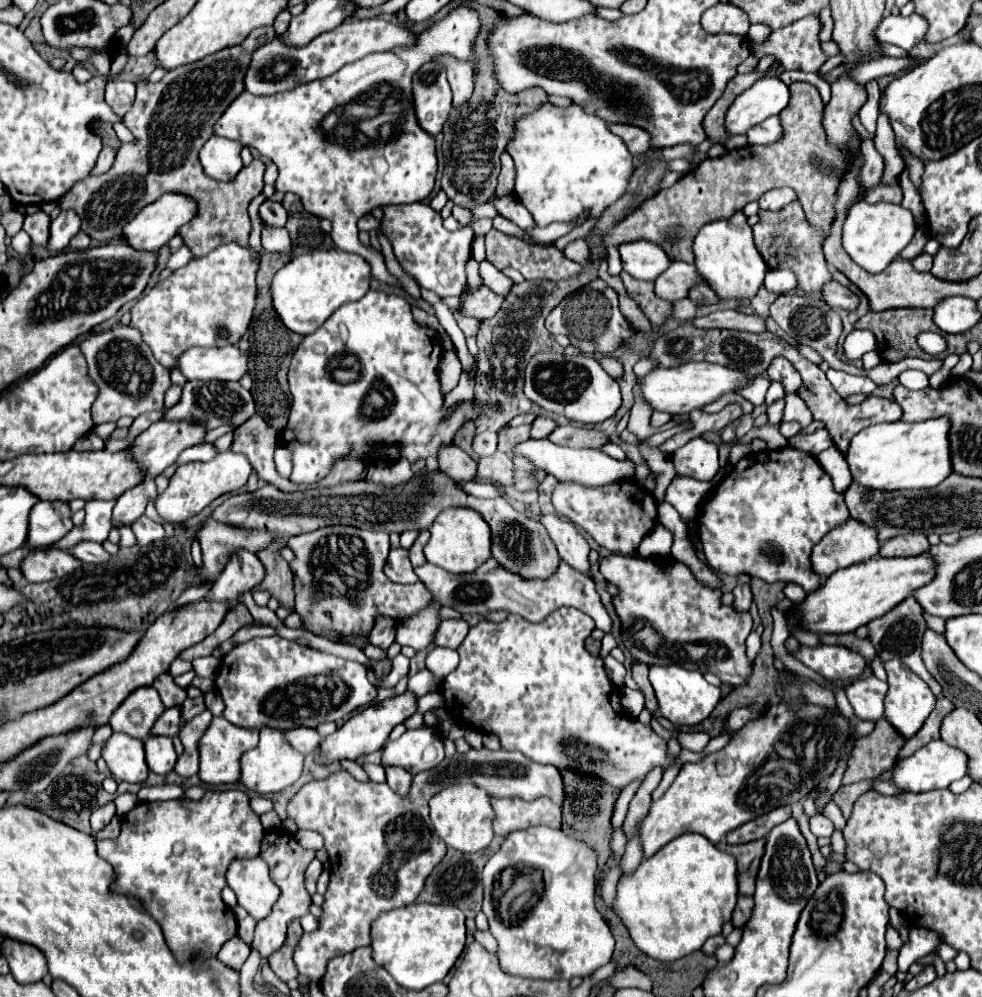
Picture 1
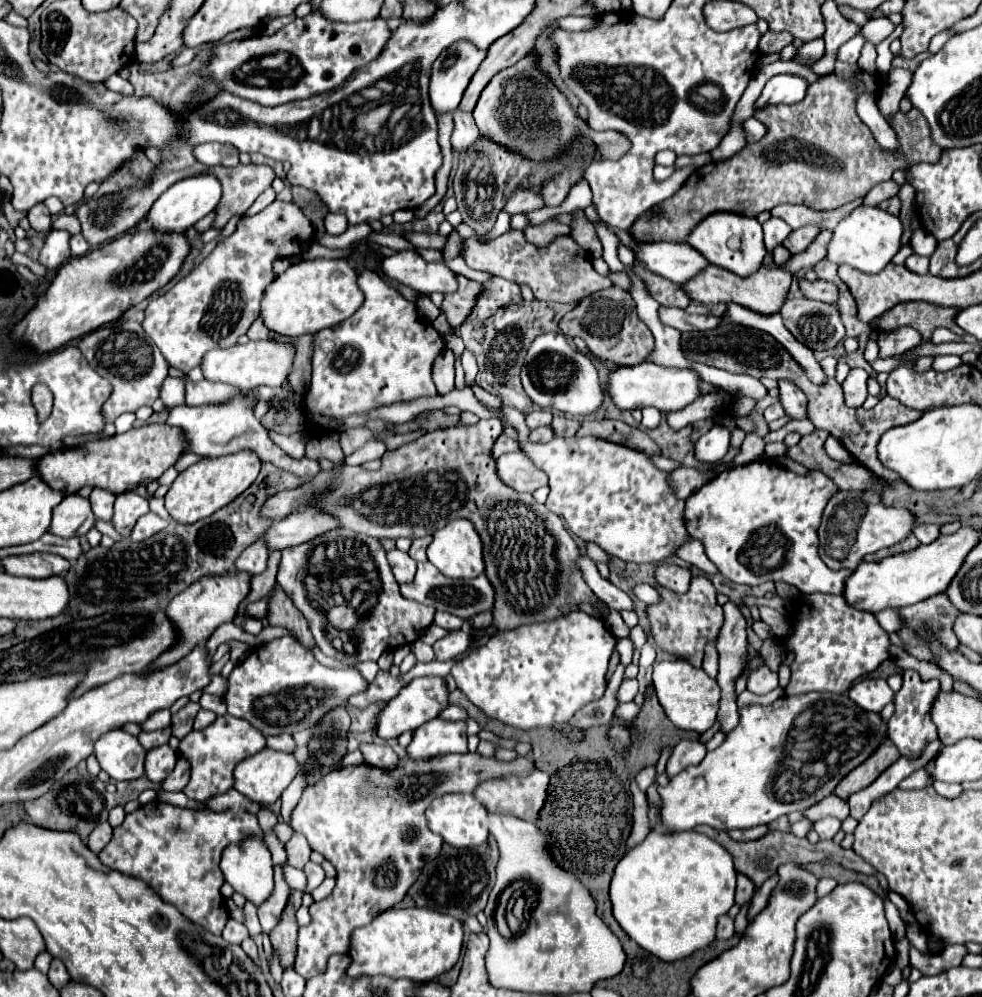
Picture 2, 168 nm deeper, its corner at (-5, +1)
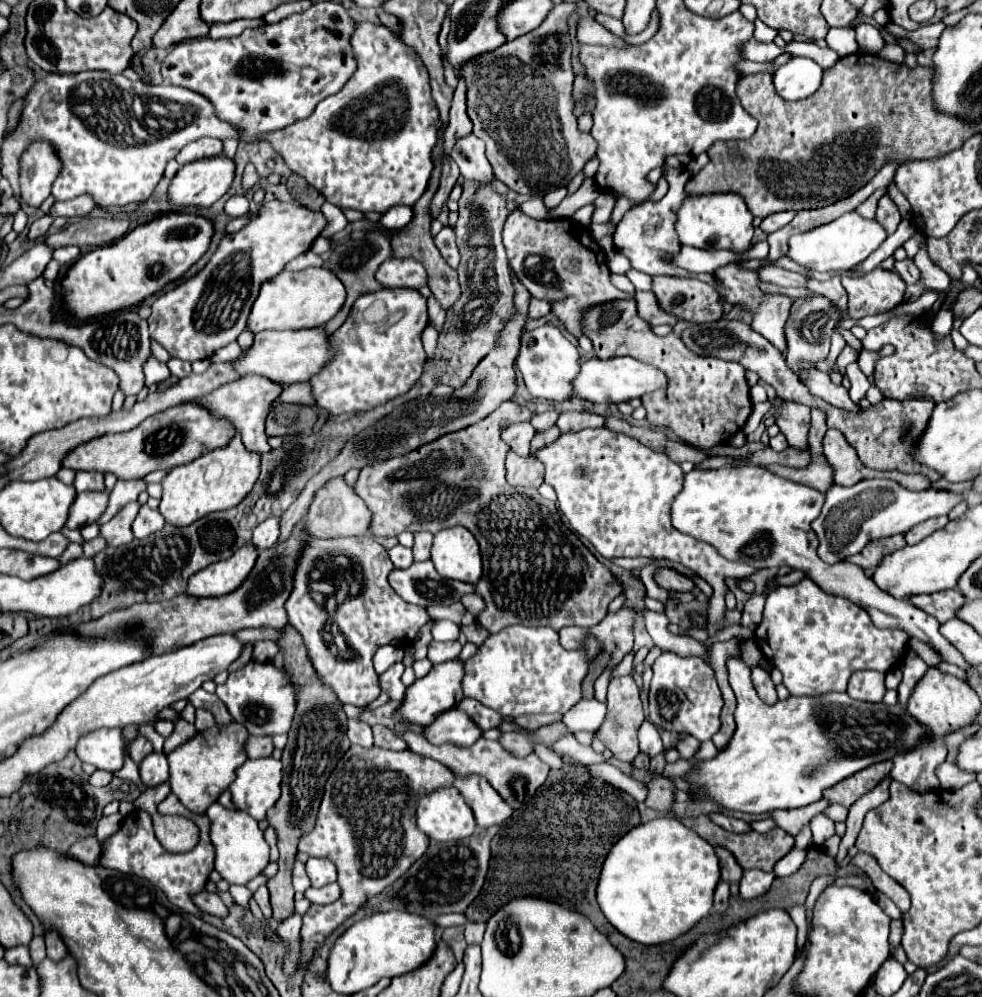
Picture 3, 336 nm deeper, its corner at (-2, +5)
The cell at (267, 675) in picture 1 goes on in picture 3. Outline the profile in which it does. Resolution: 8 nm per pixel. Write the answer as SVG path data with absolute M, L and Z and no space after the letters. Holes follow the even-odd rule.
M248 662L242 670L232 672L228 680L216 688L216 696L226 704L232 718L246 726L252 736L274 736L290 730L294 714L294 688L286 678L286 670L278 670L270 662Z

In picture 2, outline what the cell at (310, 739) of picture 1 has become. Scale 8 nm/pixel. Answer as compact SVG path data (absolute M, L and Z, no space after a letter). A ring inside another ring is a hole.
M279 734L279 736L269 736L267 738L267 746L275 748L275 750L283 750L283 752L293 752L297 748L295 740L291 734Z

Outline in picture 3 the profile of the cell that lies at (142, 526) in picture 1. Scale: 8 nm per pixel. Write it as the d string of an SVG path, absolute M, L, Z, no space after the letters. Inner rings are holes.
M146 504L140 508L134 524L132 524L132 530L134 530L134 536L136 538L146 538L158 530L162 530L164 526L164 518L158 510L150 510Z

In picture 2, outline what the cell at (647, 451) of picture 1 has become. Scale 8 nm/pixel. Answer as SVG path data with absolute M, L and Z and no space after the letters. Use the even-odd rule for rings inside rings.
M653 408L642 409L641 424L645 428L657 428L659 422L661 422L661 412L659 410L653 410Z

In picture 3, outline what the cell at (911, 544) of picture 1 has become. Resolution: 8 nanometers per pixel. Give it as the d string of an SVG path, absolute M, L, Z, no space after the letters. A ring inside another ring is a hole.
M896 534L896 536L888 536L888 538L882 538L882 540L874 540L874 542L868 542L868 546L846 558L848 562L860 566L862 570L874 570L878 562L882 562L882 556L888 556L892 552L896 552L898 548L904 548L906 546L906 538L904 534Z

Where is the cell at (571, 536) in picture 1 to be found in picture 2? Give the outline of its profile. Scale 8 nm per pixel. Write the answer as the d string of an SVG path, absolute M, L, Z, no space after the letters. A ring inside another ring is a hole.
M581 554L581 556L577 558L577 566L579 566L579 570L581 570L587 586L593 590L593 594L595 594L601 602L605 602L605 604L607 604L609 608L613 608L613 610L633 610L631 598L629 598L623 590L619 590L617 586L613 586L611 582L607 582L607 580L599 574L595 562L593 562L589 556Z

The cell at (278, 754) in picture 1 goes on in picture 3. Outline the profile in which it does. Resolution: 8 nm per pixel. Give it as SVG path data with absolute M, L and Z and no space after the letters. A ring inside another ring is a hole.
M274 758L246 760L236 770L236 780L230 786L232 802L236 810L242 810L258 822L266 818L266 812L280 798L282 762Z

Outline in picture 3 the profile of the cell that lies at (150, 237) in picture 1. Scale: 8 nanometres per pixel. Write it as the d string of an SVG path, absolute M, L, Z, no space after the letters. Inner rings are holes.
M224 154L184 164L170 184L168 200L184 206L210 206L228 192L234 172L234 160Z

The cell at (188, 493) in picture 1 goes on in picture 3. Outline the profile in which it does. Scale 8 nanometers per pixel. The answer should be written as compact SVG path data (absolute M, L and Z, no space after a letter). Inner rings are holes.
M238 434L228 442L228 446L212 450L198 460L172 468L162 480L162 502L160 514L172 526L190 526L198 518L204 518L212 512L228 510L238 506L260 474L260 454L254 454L242 446Z

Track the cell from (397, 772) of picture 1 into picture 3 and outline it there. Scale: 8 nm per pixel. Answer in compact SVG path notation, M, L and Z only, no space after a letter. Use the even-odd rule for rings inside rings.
M348 718L348 738L352 744L358 744L364 748L370 748L374 744L372 728L366 722L354 720L354 718Z

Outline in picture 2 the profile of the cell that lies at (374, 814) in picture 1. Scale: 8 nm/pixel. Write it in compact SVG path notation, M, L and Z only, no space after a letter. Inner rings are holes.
M479 752L471 754L447 754L429 760L409 760L403 758L399 768L393 772L383 772L373 766L347 766L343 770L335 770L325 774L317 784L307 786L299 804L291 812L291 828L301 832L313 850L321 852L337 870L337 886L329 898L321 902L313 902L309 912L313 922L305 928L299 928L297 940L297 960L295 970L303 978L313 978L325 972L325 964L333 954L347 954L351 946L351 934L359 926L367 926L379 912L399 904L409 886L419 878L423 866L437 858L441 852L443 840L429 830L425 810L435 798L441 798L449 792L467 792L485 782L485 780L499 780L505 776L525 776L529 770L535 770L535 762L527 756L517 756L515 760L501 762L493 756L481 756Z

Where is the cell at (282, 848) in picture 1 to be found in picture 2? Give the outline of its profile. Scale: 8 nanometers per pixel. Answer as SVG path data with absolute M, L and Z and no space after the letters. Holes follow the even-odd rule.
M275 866L275 890L259 906L259 922L261 922L263 934L269 934L281 920L281 914L289 902L289 894L291 894L291 888L283 876L283 866Z

